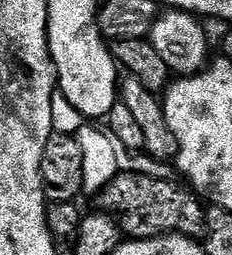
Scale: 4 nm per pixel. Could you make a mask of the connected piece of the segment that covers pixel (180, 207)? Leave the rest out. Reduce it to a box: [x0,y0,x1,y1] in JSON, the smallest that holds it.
[97,172,206,238]

